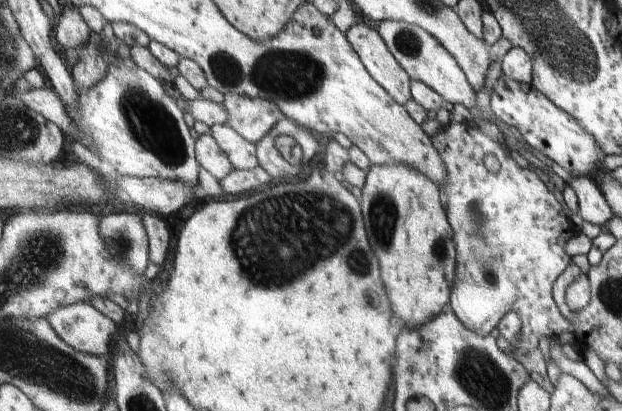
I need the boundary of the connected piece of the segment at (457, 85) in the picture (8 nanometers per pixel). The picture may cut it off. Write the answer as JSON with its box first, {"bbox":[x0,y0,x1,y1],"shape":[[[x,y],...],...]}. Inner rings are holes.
{"bbox":[378,18,477,111],"shape":[[[395,18],[383,20],[378,25],[378,30],[395,59],[413,80],[421,80],[430,85],[452,104],[460,103],[471,111],[474,109],[477,105],[477,91],[455,56],[434,35],[417,24]]]}

